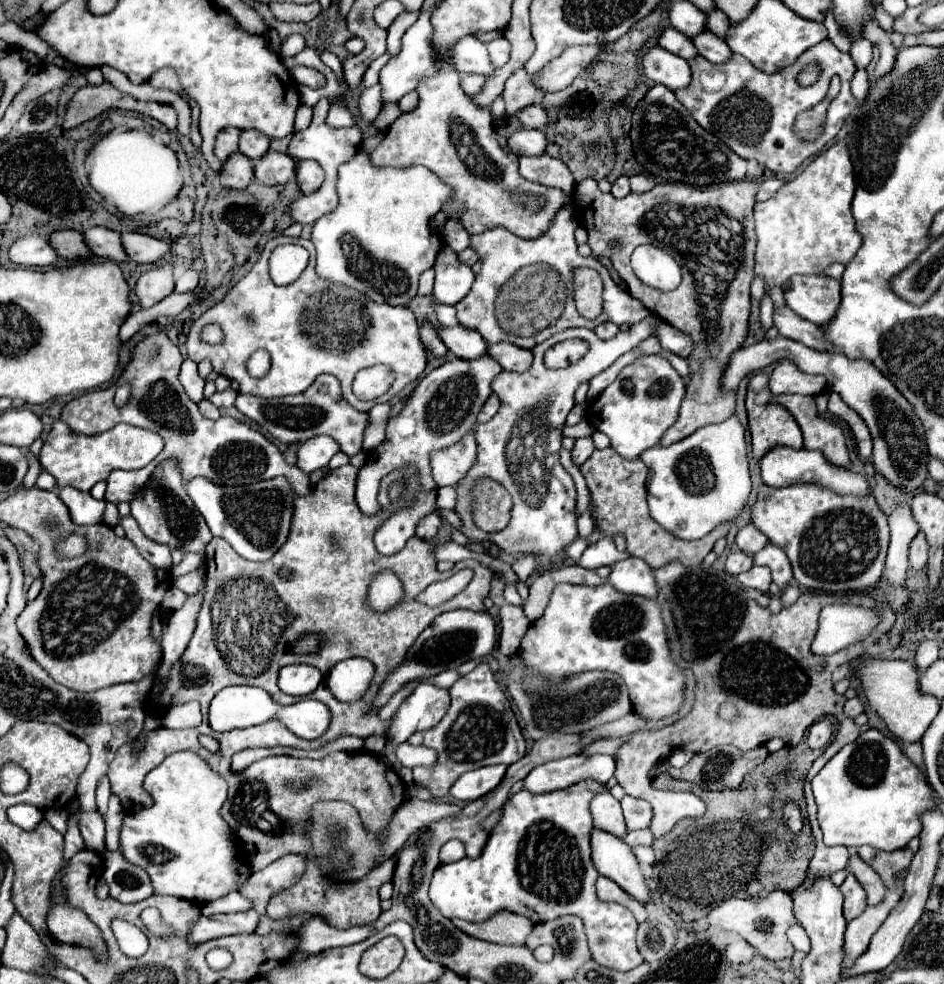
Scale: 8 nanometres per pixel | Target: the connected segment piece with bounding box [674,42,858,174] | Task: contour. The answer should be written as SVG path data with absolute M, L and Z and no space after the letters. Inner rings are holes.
M822 42L818 46L812 46L794 62L794 66L786 66L786 70L778 70L774 74L766 74L758 70L752 62L742 58L740 54L732 54L732 58L724 64L713 64L703 58L696 56L688 60L692 73L692 81L684 90L676 90L678 102L690 110L692 118L708 132L712 132L716 138L720 138L724 144L728 144L738 156L742 158L754 158L762 162L770 170L780 172L794 172L808 156L820 152L842 128L844 120L850 116L854 106L858 104L852 92L850 92L850 80L857 68L852 62L850 54L840 52L832 42ZM808 62L820 62L822 76L816 84L810 88L802 88L796 82L796 74L808 64ZM838 74L842 80L840 98L830 104L830 120L826 122L824 134L810 144L798 142L792 124L798 112L808 110L816 106L828 92L830 78Z

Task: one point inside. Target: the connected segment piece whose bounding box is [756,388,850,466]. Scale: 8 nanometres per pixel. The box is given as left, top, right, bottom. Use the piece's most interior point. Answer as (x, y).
(818, 434)

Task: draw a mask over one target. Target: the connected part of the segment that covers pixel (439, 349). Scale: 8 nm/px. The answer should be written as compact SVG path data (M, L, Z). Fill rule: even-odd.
M422 324L420 326L420 338L422 338L422 344L424 344L424 348L428 350L428 352L432 352L434 356L438 356L438 358L442 358L442 356L446 356L446 346L442 344L442 340L438 338L438 332L430 326L430 324Z

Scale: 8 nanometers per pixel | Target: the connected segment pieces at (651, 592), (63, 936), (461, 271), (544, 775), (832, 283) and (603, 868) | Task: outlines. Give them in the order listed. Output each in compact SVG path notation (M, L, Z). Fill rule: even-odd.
M626 558L612 566L608 582L622 594L638 594L642 598L656 600L658 588L652 568L640 558Z
M68 904L54 906L48 916L48 930L60 942L90 946L98 958L104 956L104 942L100 938L100 930L86 918L84 912L70 908Z
M444 246L434 264L436 270L436 284L434 284L434 298L440 304L456 304L460 302L474 284L474 272L470 266L458 262L456 252Z
M568 756L562 760L552 760L542 766L536 766L526 778L524 788L534 794L552 792L568 788L584 778L594 778L600 784L606 784L614 774L612 756Z
M792 276L782 286L786 306L800 318L822 324L828 322L840 304L840 282L828 276Z
M594 828L590 844L592 862L602 876L614 880L622 890L626 890L636 900L650 900L650 890L644 882L638 860L632 854L632 848L622 838L614 838L612 834Z

